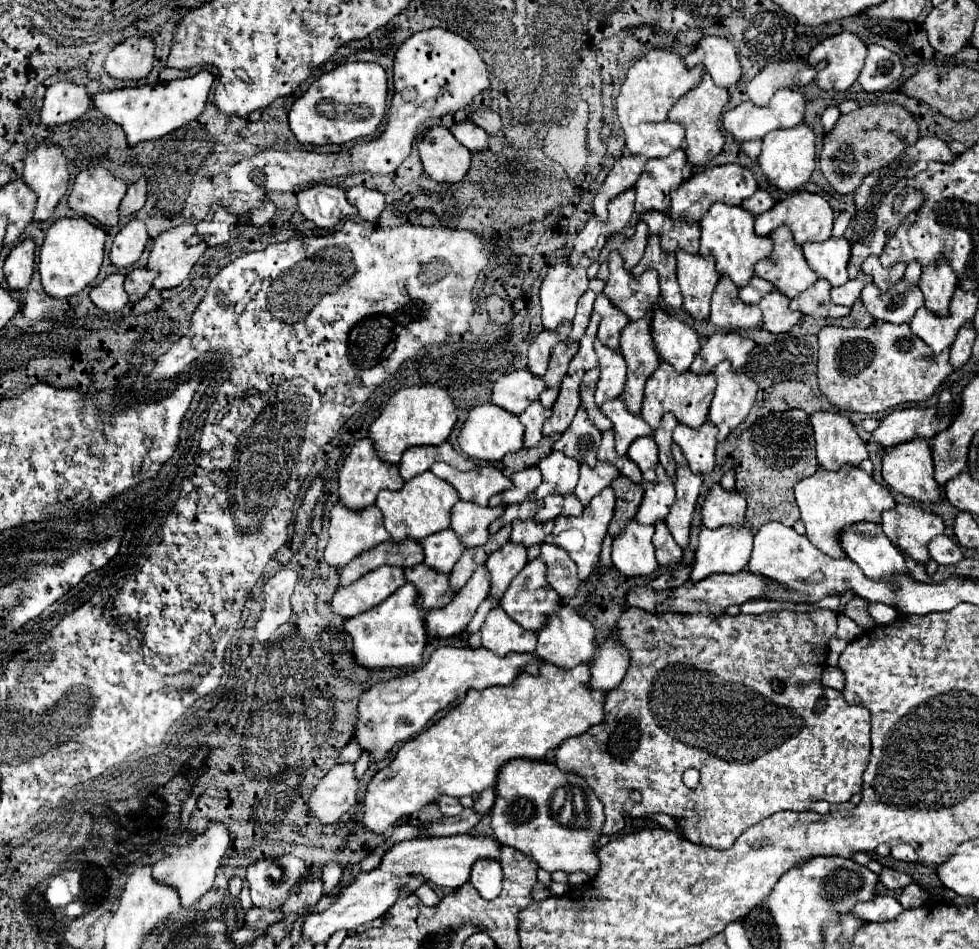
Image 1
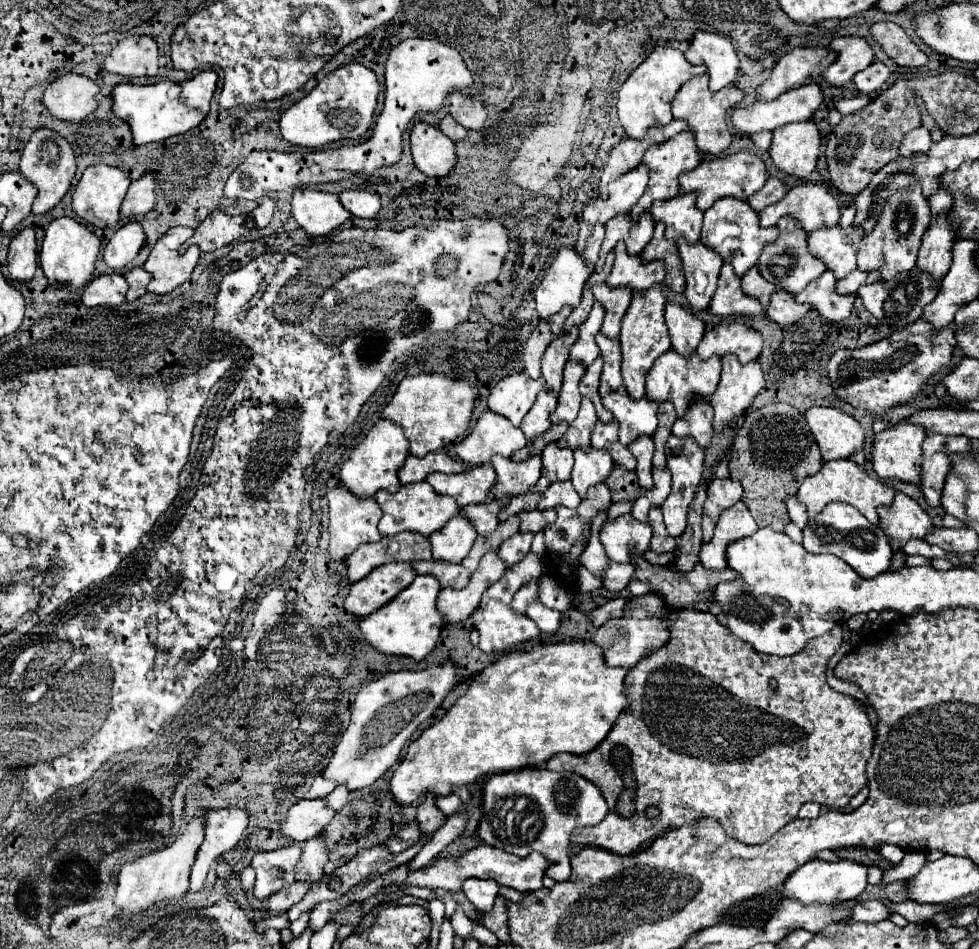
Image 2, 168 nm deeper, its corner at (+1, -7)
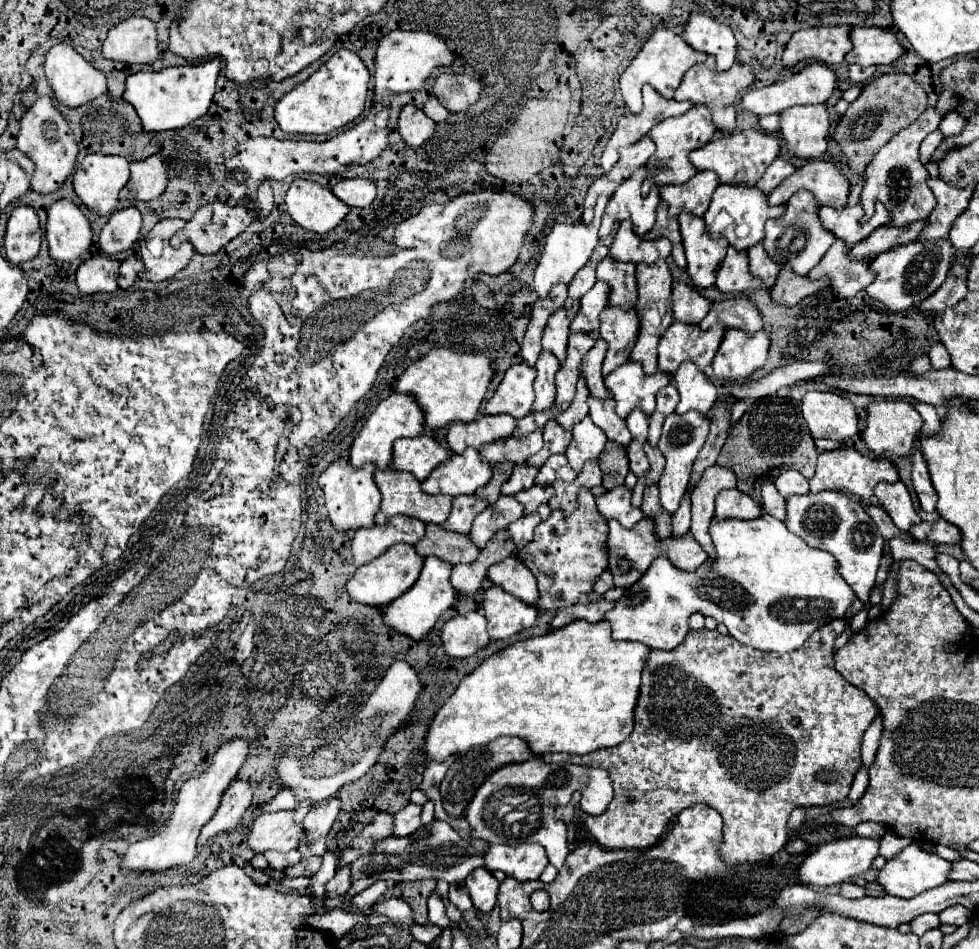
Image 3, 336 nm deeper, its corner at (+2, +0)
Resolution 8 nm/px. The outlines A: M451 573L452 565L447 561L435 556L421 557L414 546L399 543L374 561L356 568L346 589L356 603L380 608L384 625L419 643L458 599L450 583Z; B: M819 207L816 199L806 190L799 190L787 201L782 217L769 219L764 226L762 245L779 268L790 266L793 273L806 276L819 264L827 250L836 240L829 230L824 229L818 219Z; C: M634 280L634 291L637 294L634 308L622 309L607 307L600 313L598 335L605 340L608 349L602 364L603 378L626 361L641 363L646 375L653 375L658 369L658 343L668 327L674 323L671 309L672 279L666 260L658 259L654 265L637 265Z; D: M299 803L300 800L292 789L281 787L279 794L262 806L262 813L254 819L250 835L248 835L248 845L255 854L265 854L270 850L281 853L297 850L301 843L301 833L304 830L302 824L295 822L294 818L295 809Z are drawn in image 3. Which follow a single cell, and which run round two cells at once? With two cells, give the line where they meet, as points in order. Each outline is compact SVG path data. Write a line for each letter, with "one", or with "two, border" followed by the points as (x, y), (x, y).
A: two, border (424, 558), (420, 572), (412, 584), (400, 595), (380, 608)
B: one
C: two, border (634, 308), (638, 319), (638, 328), (628, 356), (629, 359)
D: two, border (294, 810), (286, 808), (262, 812)

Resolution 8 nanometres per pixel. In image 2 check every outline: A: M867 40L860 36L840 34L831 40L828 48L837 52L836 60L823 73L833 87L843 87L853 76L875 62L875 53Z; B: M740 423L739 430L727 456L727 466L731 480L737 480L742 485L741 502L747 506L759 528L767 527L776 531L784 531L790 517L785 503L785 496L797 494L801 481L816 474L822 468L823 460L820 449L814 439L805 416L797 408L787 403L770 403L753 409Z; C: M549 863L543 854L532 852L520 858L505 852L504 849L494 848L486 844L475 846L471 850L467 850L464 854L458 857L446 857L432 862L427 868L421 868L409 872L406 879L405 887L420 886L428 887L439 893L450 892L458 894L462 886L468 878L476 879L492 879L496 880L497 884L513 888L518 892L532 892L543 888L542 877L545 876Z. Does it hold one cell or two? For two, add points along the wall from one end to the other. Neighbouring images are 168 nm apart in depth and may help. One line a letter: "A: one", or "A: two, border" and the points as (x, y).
A: one
B: one
C: one

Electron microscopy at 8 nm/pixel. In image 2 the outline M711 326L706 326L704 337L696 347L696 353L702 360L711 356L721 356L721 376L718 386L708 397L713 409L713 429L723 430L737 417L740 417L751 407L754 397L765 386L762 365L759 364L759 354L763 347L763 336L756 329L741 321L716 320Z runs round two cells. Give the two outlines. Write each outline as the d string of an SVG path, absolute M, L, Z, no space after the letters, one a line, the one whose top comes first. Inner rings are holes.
M716 320L711 326L706 326L704 337L696 347L696 353L702 360L708 360L711 356L724 357L725 354L736 354L740 363L748 363L757 360L763 347L763 336L756 329L747 326L741 321L730 322L728 320Z
M725 354L721 357L721 376L718 386L713 394L708 397L713 409L713 429L723 430L737 417L740 417L751 407L754 397L765 386L765 377L759 360L740 363L736 354Z

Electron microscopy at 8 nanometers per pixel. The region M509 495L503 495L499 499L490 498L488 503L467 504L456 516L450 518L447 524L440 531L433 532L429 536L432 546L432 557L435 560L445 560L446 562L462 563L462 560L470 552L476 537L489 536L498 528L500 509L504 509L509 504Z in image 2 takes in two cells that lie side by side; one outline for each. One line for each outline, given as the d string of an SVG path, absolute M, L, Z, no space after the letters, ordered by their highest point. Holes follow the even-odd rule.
M509 495L499 499L490 498L488 503L467 504L461 511L474 523L476 531L481 536L489 536L498 528L500 509L509 504Z
M462 511L450 518L440 531L429 536L435 560L462 563L479 536L474 523Z

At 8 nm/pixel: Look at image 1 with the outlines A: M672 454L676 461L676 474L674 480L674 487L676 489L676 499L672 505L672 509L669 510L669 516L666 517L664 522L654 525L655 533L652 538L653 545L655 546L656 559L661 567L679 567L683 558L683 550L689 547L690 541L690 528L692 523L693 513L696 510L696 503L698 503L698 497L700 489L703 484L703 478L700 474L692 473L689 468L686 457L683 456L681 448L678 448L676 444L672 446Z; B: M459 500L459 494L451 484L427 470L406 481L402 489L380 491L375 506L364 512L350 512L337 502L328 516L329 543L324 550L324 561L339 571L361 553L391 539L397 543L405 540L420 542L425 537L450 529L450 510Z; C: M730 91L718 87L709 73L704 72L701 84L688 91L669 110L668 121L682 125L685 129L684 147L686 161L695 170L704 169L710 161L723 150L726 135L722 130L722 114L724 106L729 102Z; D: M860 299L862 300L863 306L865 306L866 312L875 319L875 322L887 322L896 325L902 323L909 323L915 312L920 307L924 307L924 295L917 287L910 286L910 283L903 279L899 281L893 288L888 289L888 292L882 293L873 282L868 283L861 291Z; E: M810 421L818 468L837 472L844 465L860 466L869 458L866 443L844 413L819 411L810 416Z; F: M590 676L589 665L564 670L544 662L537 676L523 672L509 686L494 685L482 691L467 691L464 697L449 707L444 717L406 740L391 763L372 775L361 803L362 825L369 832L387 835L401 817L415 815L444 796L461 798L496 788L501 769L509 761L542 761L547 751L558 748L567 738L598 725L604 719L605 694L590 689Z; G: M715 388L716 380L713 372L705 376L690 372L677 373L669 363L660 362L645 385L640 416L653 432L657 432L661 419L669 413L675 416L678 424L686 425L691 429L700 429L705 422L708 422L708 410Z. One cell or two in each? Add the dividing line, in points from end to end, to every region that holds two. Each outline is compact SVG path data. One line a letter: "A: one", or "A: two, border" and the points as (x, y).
A: two, border (665, 522), (670, 535), (683, 549)
B: two, border (375, 506), (380, 510), (384, 528), (392, 538)
C: one
D: one
E: one
F: one
G: one

